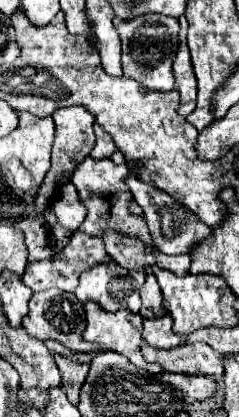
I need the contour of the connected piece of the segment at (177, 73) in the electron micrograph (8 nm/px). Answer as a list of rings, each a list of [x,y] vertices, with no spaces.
[[[184,16],[178,18],[180,22],[180,32],[178,32],[178,40],[180,40],[180,48],[178,54],[174,58],[174,78],[176,78],[176,90],[180,94],[180,114],[188,116],[190,112],[194,112],[196,108],[196,80],[194,80],[194,70],[190,64],[190,52],[186,46],[186,30],[188,30],[188,20]]]

